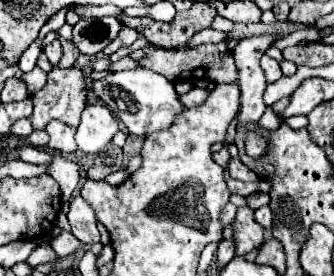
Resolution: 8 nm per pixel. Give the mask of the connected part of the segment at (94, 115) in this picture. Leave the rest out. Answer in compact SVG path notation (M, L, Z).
M86 105L76 131L76 143L82 153L100 153L116 135L118 121L106 105Z

